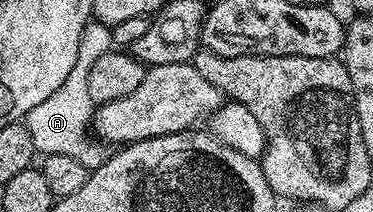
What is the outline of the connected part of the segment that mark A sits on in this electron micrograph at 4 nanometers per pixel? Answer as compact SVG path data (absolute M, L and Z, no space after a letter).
M92 19L80 35L76 62L67 80L48 99L39 103L25 117L26 128L32 135L35 152L47 155L76 157L88 170L94 170L108 158L107 148L89 136L96 105L91 99L88 76L96 61L113 48L113 30L106 24Z

